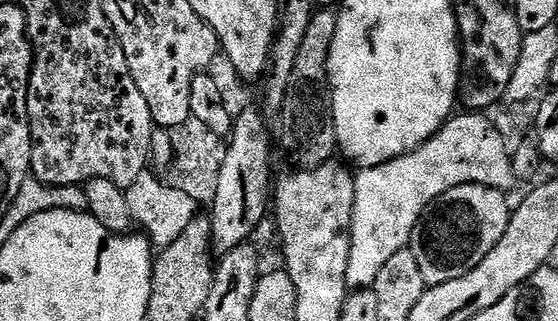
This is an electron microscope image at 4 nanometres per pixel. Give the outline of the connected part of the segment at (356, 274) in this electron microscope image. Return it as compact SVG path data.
M464 111L461 112L461 114L461 117L459 117L459 115L449 117L446 124L444 124L433 137L426 139L426 143L422 143L414 151L410 151L390 163L382 163L378 167L362 169L355 174L356 190L354 191L354 215L352 216L352 242L350 243L350 259L346 263L346 283L348 284L349 290L370 289L375 286L376 280L378 279L378 271L382 271L382 267L386 267L386 262L394 255L398 255L398 251L409 248L412 232L418 223L418 219L427 211L429 205L431 205L433 201L437 201L446 191L450 191L459 185L485 185L491 189L508 191L508 188L510 188L512 184L517 184L518 179L512 170L512 157L506 155L506 146L502 141L502 137L492 126L487 116L480 111Z

